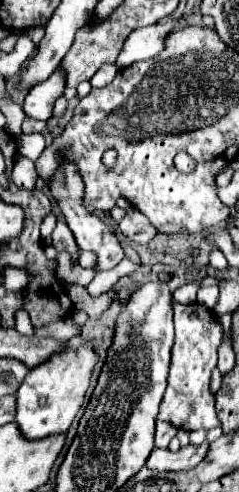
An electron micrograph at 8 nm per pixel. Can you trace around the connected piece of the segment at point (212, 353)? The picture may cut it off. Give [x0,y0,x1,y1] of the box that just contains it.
[158,300,220,431]

